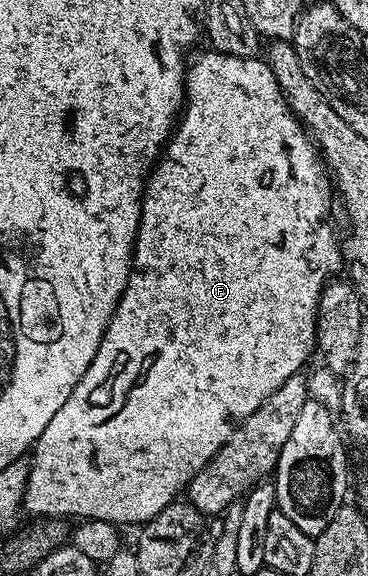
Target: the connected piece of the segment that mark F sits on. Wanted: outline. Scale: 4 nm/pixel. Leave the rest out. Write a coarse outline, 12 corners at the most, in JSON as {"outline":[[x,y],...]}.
{"outline":[[189,62],[22,509],[142,527],[315,352],[332,178]]}

